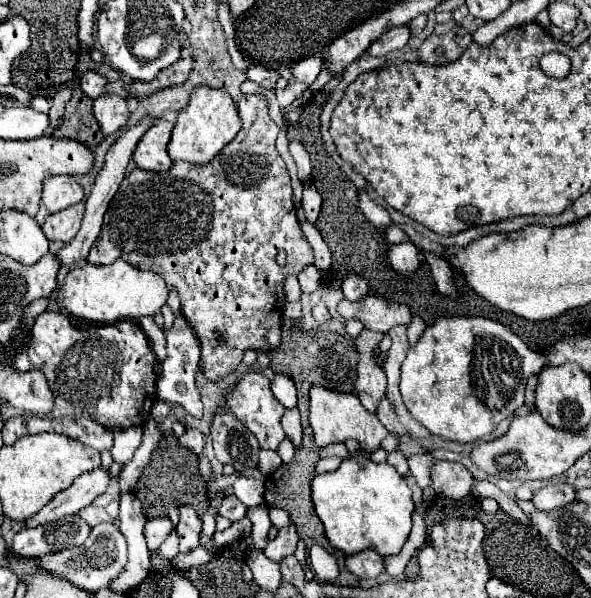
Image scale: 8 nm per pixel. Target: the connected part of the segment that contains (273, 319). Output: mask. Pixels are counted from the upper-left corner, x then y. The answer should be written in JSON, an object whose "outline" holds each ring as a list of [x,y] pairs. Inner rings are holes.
{"outline":[[[244,96],[238,102],[238,114],[242,118],[240,132],[208,164],[174,162],[172,168],[164,172],[132,170],[112,198],[104,214],[102,232],[88,256],[90,264],[112,264],[122,258],[138,270],[150,270],[162,276],[166,288],[178,292],[182,316],[200,340],[202,374],[210,382],[236,372],[246,350],[272,352],[280,346],[282,310],[286,302],[282,282],[288,274],[298,274],[304,264],[314,262],[312,248],[296,220],[288,168],[274,146],[280,128],[268,116],[264,96]],[[278,250],[284,250],[288,256],[284,268],[274,260]]]}

